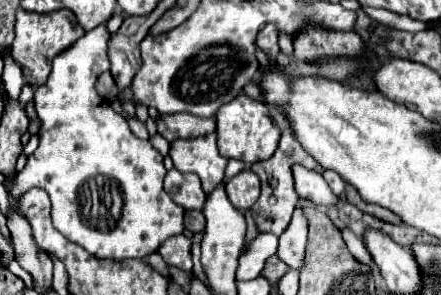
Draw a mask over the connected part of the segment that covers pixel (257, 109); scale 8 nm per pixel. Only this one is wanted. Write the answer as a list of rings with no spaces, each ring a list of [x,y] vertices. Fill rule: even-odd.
[[[239,94],[229,104],[219,108],[219,112],[217,112],[217,138],[219,138],[221,156],[253,164],[253,162],[267,160],[273,156],[273,152],[277,150],[281,132],[279,132],[277,124],[273,124],[267,104],[253,100],[253,98],[247,98],[245,94]]]

